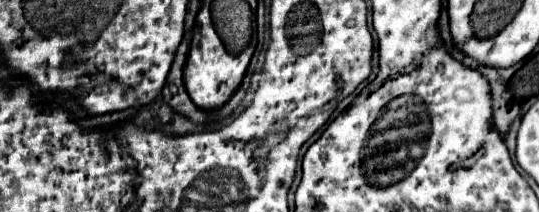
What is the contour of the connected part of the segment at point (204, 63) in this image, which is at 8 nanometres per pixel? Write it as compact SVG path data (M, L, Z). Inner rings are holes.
M203 39L203 43L199 41L197 45L191 47L189 57L187 57L187 65L183 71L183 79L185 79L185 87L193 99L193 103L199 109L211 111L211 109L219 109L223 107L231 95L241 87L249 61L251 61L253 53L241 53L241 55L229 55L225 51L225 47L221 45L209 45L207 39Z

